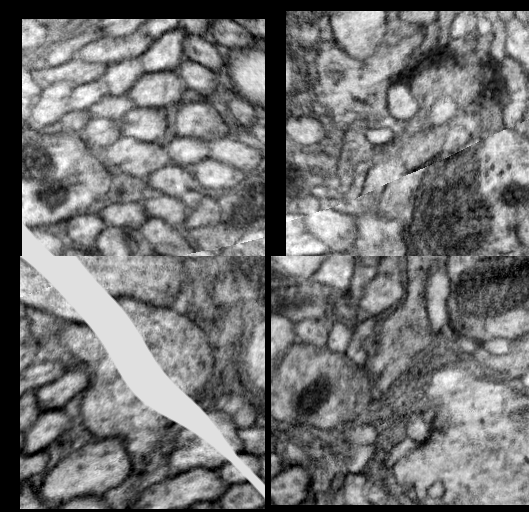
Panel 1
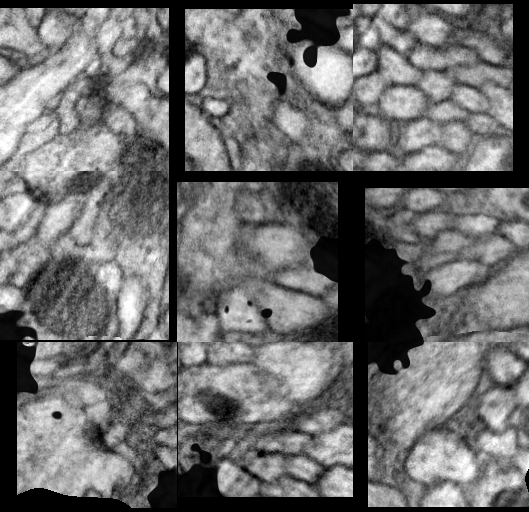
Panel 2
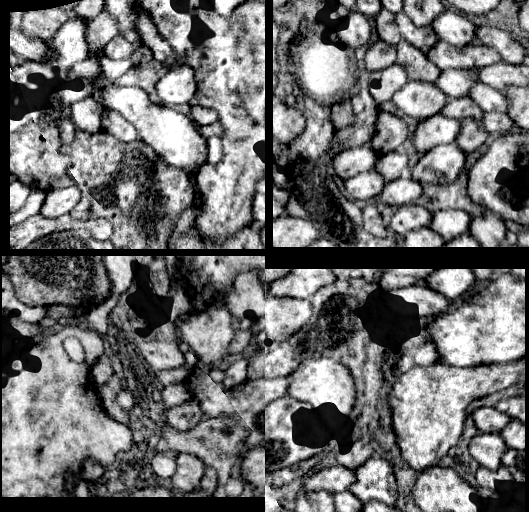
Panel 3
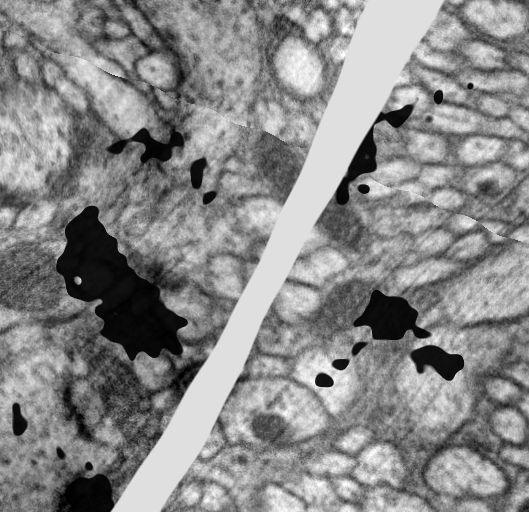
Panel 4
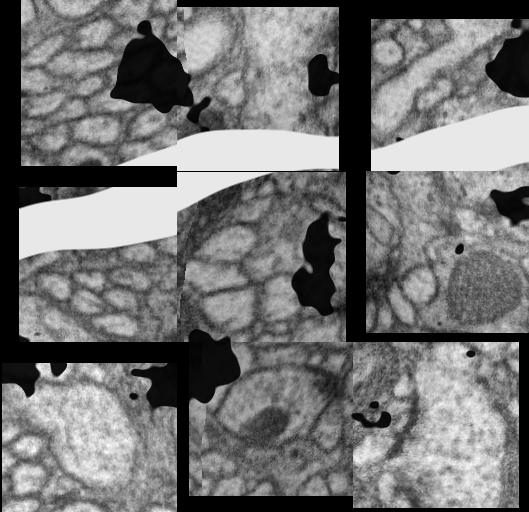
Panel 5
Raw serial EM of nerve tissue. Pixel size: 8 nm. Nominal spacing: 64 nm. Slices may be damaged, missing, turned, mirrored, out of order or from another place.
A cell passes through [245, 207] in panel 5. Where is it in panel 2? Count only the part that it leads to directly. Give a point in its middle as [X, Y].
[249, 206]

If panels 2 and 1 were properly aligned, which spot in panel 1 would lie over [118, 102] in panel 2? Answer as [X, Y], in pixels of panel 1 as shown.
[464, 105]

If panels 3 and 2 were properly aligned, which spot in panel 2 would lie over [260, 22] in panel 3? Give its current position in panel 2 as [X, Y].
[265, 18]

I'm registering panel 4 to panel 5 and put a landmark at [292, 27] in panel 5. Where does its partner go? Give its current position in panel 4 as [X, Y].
[224, 68]

